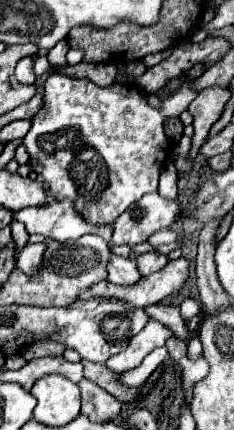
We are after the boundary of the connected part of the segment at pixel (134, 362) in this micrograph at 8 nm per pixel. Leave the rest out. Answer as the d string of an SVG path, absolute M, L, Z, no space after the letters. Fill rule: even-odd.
M149 320L147 326L131 338L129 346L125 350L121 350L119 354L111 356L105 364L115 370L115 372L125 372L131 368L137 368L141 364L141 360L155 348L163 346L167 342L167 338L171 338L173 332L169 328L165 328L163 324Z

